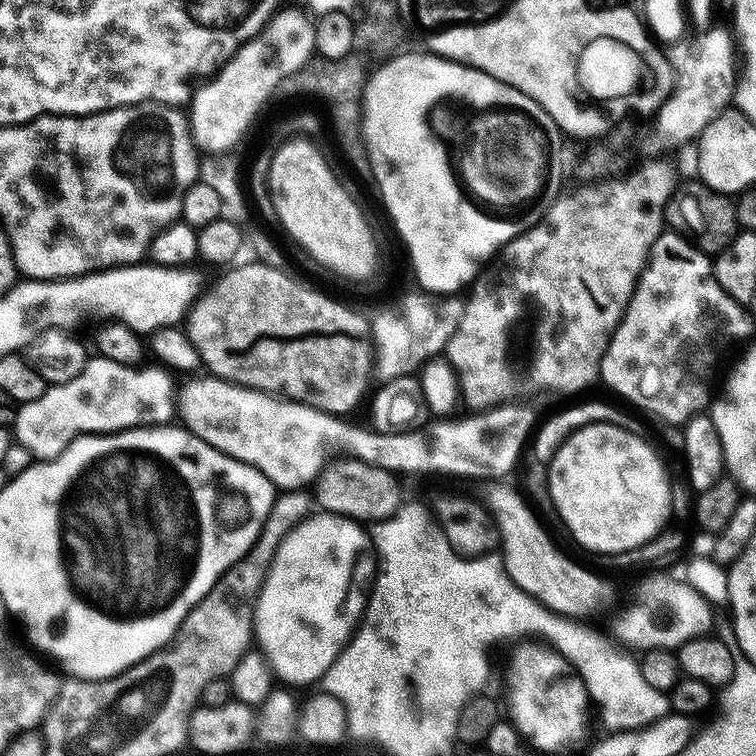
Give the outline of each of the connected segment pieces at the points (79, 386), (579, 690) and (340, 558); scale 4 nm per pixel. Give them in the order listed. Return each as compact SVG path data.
M93 355L84 363L82 374L70 382L45 387L42 398L16 408L15 443L26 446L37 461L52 460L80 436L125 432L127 428L164 426L178 412L178 384L163 366L144 368Z
M528 642L525 648L520 648L512 657L508 660L508 673L504 676L504 684L508 687L508 708L506 704L506 712L510 715L510 723L515 726L516 731L520 733L521 737L526 741L532 748L537 748L540 752L572 752L576 748L576 743L587 745L588 740L588 708L590 709L590 699L588 697L588 691L586 686L582 682L582 678L577 674L576 669L573 668L572 663L565 658L565 656L560 655L555 648L551 646L540 646L544 648L535 648L535 643Z
M323 510L308 516L278 546L278 550L272 559L272 565L268 571L266 582L262 586L260 596L256 599L256 623L254 625L254 640L257 645L265 652L269 658L269 663L273 666L273 671L288 684L312 684L319 681L330 670L330 666L338 658L341 650L347 646L352 638L352 633L357 624L360 623L360 617L364 615L364 605L366 603L366 586L371 585L374 579L374 573L378 565L372 547L372 538L369 529L363 523L351 520L345 516L336 516L332 512Z

